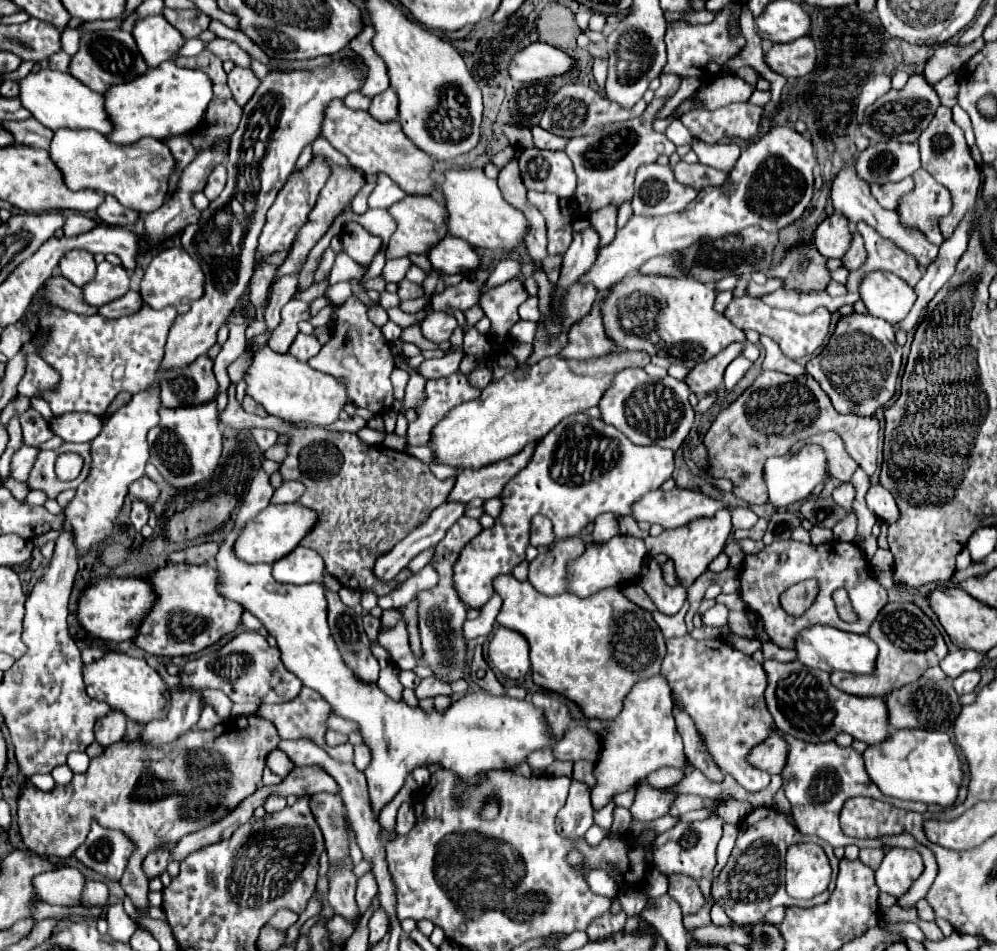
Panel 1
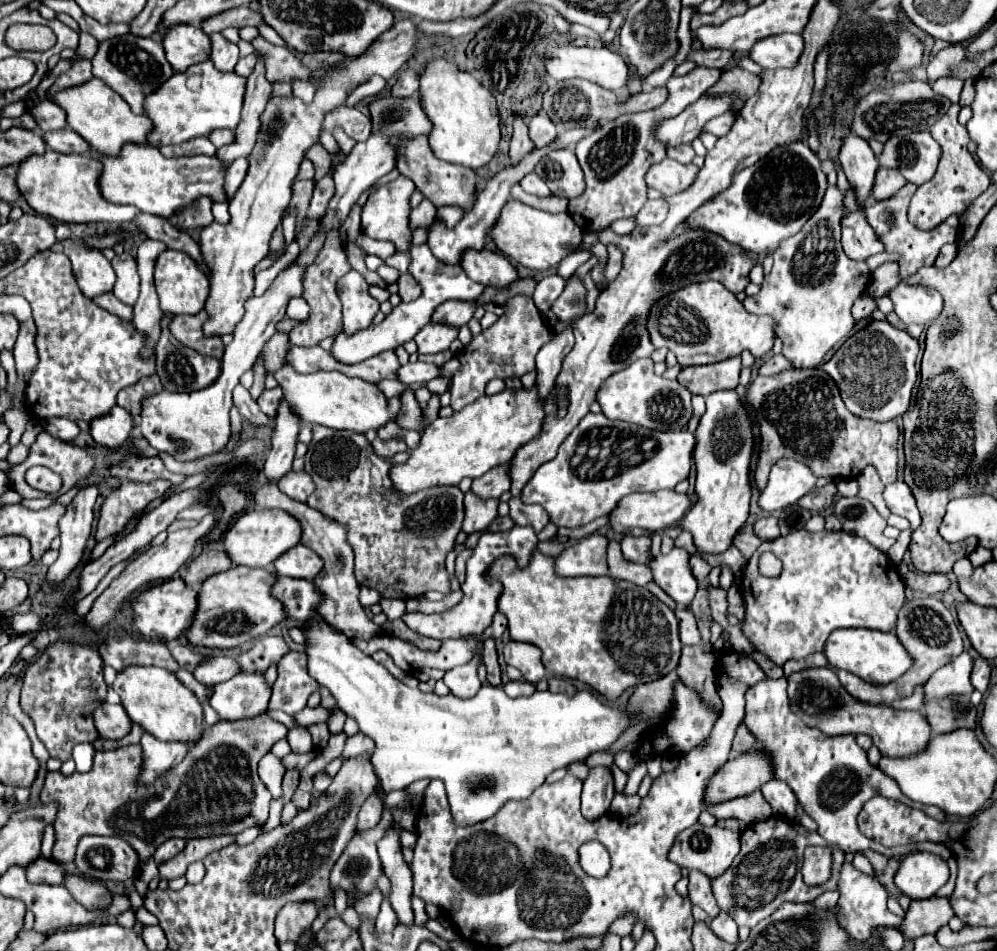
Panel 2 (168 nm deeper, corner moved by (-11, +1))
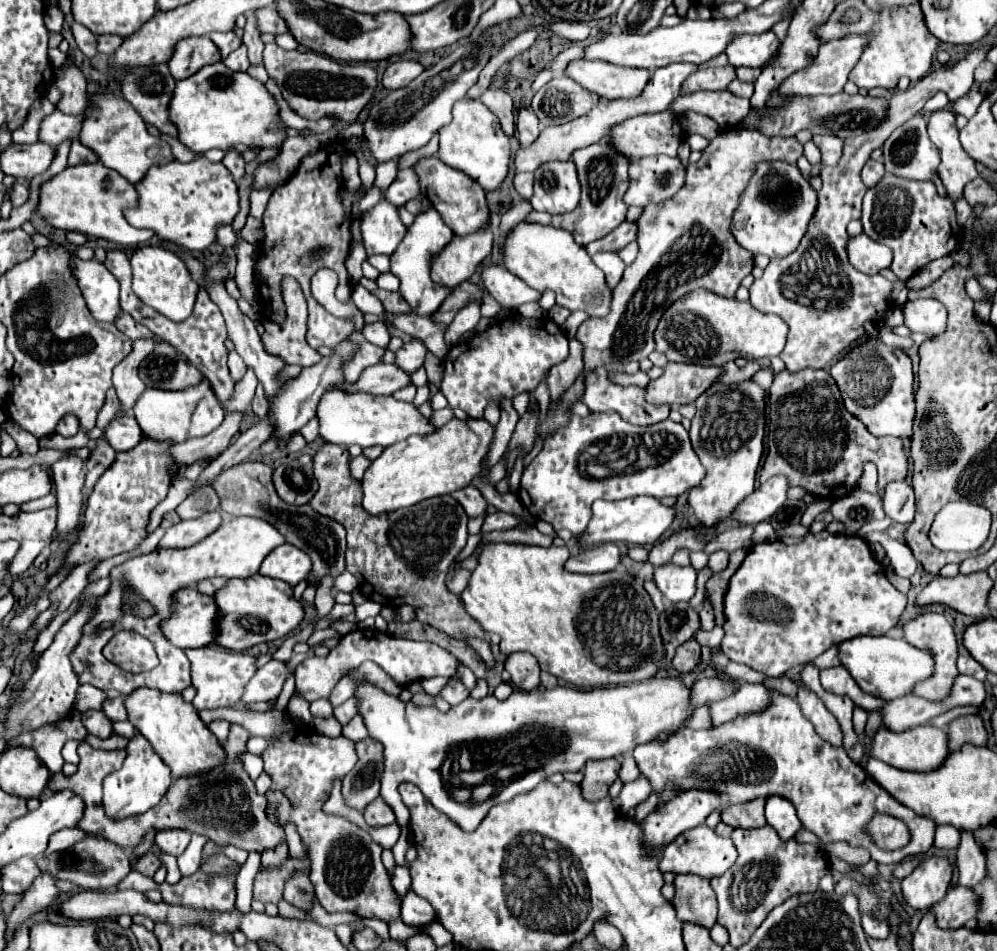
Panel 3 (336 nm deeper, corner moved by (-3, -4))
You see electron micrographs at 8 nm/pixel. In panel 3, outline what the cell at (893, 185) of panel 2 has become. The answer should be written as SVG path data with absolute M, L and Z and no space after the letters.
M867 160L867 164L863 166L863 172L861 172L861 178L863 178L863 182L865 182L865 186L867 188L871 188L871 186L875 186L881 178L883 178L883 174L885 174L885 168L883 168L883 162L879 162L879 160Z

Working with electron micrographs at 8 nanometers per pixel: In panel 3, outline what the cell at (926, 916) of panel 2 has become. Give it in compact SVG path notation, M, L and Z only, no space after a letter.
M955 886L947 892L947 898L933 906L931 912L939 918L939 926L961 928L967 920L975 918L979 912L979 896L965 886Z

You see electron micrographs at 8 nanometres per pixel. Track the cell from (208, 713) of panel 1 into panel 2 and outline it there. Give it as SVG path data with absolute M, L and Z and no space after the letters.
M235 675L225 683L215 685L211 707L223 721L255 717L267 711L271 689L263 675Z

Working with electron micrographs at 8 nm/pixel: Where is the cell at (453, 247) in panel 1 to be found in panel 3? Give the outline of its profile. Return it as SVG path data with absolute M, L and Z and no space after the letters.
M501 264L487 266L481 272L481 280L483 280L485 290L489 290L489 294L505 310L511 310L511 312L517 310L521 304L539 302L539 298L541 298L541 294L537 290L531 290L531 286L527 286L521 278L517 278L515 274L511 274Z

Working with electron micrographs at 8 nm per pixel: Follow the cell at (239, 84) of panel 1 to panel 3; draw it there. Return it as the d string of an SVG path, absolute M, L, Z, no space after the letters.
M239 46L235 52L231 52L225 60L225 66L227 68L231 68L231 70L243 70L243 72L247 72L247 68L249 68L249 60L247 60L247 46Z

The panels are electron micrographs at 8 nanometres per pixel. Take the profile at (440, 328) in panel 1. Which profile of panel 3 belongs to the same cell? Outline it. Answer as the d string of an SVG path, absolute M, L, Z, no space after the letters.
M411 340L395 352L395 366L405 370L407 374L413 374L417 368L423 366L425 354L427 354L427 348L423 346L423 342Z

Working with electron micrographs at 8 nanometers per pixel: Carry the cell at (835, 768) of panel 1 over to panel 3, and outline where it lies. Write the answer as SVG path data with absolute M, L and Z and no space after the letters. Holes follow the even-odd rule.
M771 692L771 694L775 694L775 706L771 706L771 710L765 710L763 714L739 716L739 718L729 720L729 722L725 722L717 728L711 728L711 730L685 728L679 734L673 734L665 742L649 742L649 744L637 746L633 752L633 758L639 764L641 774L649 782L653 780L651 782L653 792L661 794L665 790L665 786L671 782L677 790L683 790L683 792L685 790L713 790L713 792L721 794L723 798L727 798L725 804L745 804L757 796L769 798L769 796L777 794L777 796L783 796L795 804L799 820L803 822L803 826L807 830L811 830L813 834L817 834L821 838L821 846L827 846L827 844L839 842L839 840L849 842L851 846L863 846L871 852L871 858L879 864L899 864L905 858L911 858L917 854L927 854L933 846L935 822L931 822L931 818L923 818L923 816L915 814L911 808L897 802L871 776L867 776L865 770L859 764L855 764L843 748L835 748L829 742L825 742L823 738L819 738L813 724L801 714L801 708L795 698L783 696L779 692ZM885 812L895 818L901 818L905 822L905 826L909 828L911 840L909 840L909 844L905 844L899 850L879 848L873 842L873 838L865 832L869 820L875 814L885 814Z

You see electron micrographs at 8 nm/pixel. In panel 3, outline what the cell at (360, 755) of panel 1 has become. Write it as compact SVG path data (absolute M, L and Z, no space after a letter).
M355 716L349 724L345 724L345 726L343 726L343 736L351 738L351 740L355 740L355 742L367 738L369 732L367 732L367 728L365 728L365 724L363 724L363 718L361 718L361 716Z

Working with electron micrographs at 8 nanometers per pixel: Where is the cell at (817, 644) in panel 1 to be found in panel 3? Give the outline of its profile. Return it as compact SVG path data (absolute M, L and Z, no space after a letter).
M867 636L843 642L839 644L839 658L841 664L855 678L855 682L861 686L861 690L883 700L895 700L911 694L915 684L927 680L935 668L931 652L919 650L903 638L889 638L889 636Z

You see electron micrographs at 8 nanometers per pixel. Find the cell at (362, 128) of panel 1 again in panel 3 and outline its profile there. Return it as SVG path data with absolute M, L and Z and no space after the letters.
M429 156L429 158L419 160L415 164L415 168L417 168L417 174L419 174L421 194L429 198L429 202L443 216L443 222L447 226L451 226L451 230L457 236L467 236L467 234L485 230L489 226L491 210L489 210L489 204L485 200L485 190L475 180L471 180L467 174L457 172L455 168L443 164L437 156Z

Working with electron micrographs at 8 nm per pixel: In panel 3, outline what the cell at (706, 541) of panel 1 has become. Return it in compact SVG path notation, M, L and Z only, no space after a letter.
M751 378L739 384L711 384L697 398L697 414L693 418L689 436L707 476L689 492L689 504L695 516L705 526L715 526L731 516L735 506L755 490L755 474L763 456L765 436L765 400L767 390Z

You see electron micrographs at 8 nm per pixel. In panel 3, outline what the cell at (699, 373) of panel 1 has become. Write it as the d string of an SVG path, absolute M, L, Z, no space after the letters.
M669 362L657 380L651 380L645 388L649 404L691 404L695 402L719 376L715 366L695 366Z

